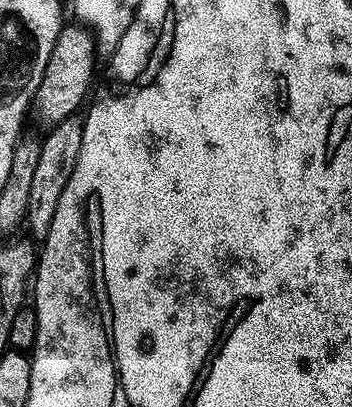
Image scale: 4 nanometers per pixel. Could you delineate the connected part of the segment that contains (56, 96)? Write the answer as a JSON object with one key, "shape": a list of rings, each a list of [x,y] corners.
{"shape":[[[75,23],[62,26],[60,35],[56,37],[55,47],[52,48],[51,55],[48,56],[47,66],[44,67],[43,75],[40,77],[39,87],[31,102],[34,115],[36,113],[45,127],[58,125],[63,119],[80,110],[79,105],[84,104],[91,81],[95,52],[96,45],[94,45],[93,36],[88,29]]]}

